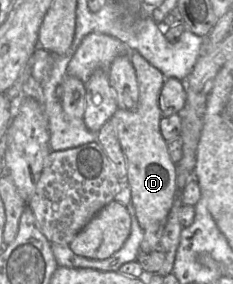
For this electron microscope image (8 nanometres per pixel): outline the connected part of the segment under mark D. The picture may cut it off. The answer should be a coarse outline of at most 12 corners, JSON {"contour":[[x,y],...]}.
{"contour":[[137,51],[134,110],[110,120],[144,231],[167,220],[176,164],[160,131],[166,77]]}

